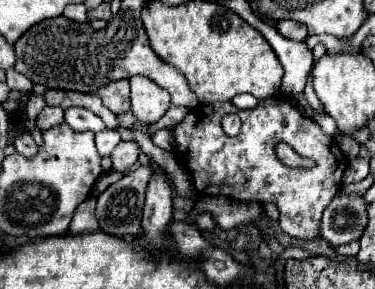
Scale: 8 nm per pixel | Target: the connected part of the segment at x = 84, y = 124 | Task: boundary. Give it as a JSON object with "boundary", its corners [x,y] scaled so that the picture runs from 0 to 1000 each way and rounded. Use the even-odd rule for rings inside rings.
{"boundary":[[[184,370],[173,377],[173,426],[184,426],[189,446],[200,453],[248,453],[264,460],[280,439],[280,426],[269,419],[269,405],[259,405],[248,384],[221,377],[221,370]]]}

